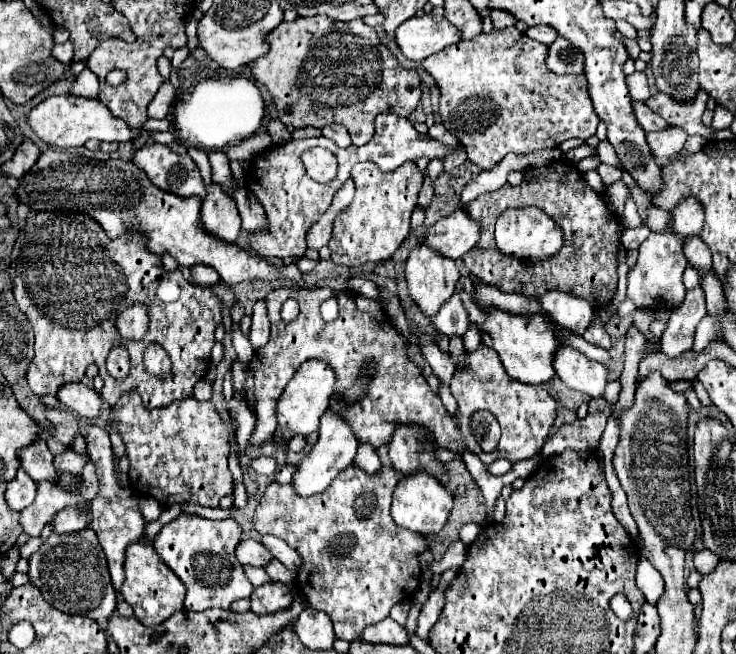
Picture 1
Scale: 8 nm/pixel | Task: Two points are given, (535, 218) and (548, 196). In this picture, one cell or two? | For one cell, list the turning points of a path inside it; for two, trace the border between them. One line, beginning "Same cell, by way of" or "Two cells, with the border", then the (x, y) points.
Two cells, with the border (510, 208), (538, 206), (540, 209), (543, 209), (548, 215), (550, 215), (551, 218), (555, 218), (555, 222), (558, 222), (560, 227), (563, 227)

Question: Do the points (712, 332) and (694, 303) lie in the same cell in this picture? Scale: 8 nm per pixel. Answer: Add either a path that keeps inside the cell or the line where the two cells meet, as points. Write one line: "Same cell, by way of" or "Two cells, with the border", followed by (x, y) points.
Two cells, with the border (691, 350), (694, 344), (695, 328), (698, 327), (700, 321), (707, 314)

